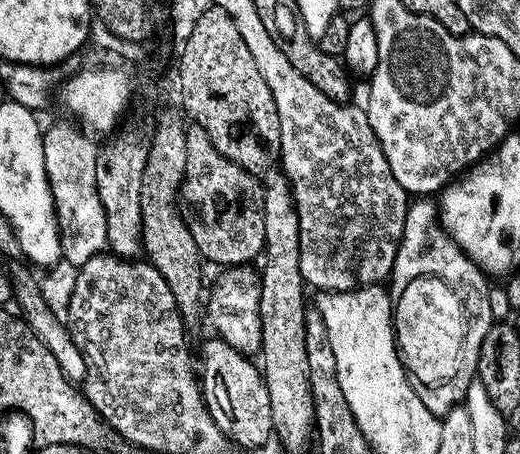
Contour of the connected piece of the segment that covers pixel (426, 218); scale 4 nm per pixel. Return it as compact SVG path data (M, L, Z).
M418 197L407 206L402 243L394 262L394 271L402 277L420 276L421 279L462 279L466 285L470 279L478 279L484 274L462 251L440 222L437 206L429 198Z

